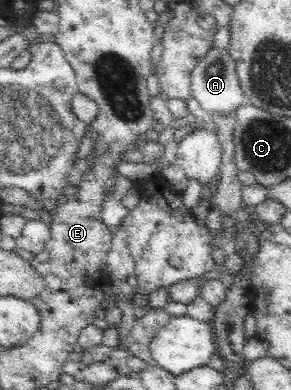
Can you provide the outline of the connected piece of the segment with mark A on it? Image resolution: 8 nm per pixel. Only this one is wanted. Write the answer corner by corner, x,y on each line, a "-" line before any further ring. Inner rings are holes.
212,48
208,50
208,54
193,68
190,86
191,97
198,102
200,108
210,114
215,114
215,116
230,116
230,114
235,114
237,108
246,102
239,78
237,77
235,63
232,62
227,49

